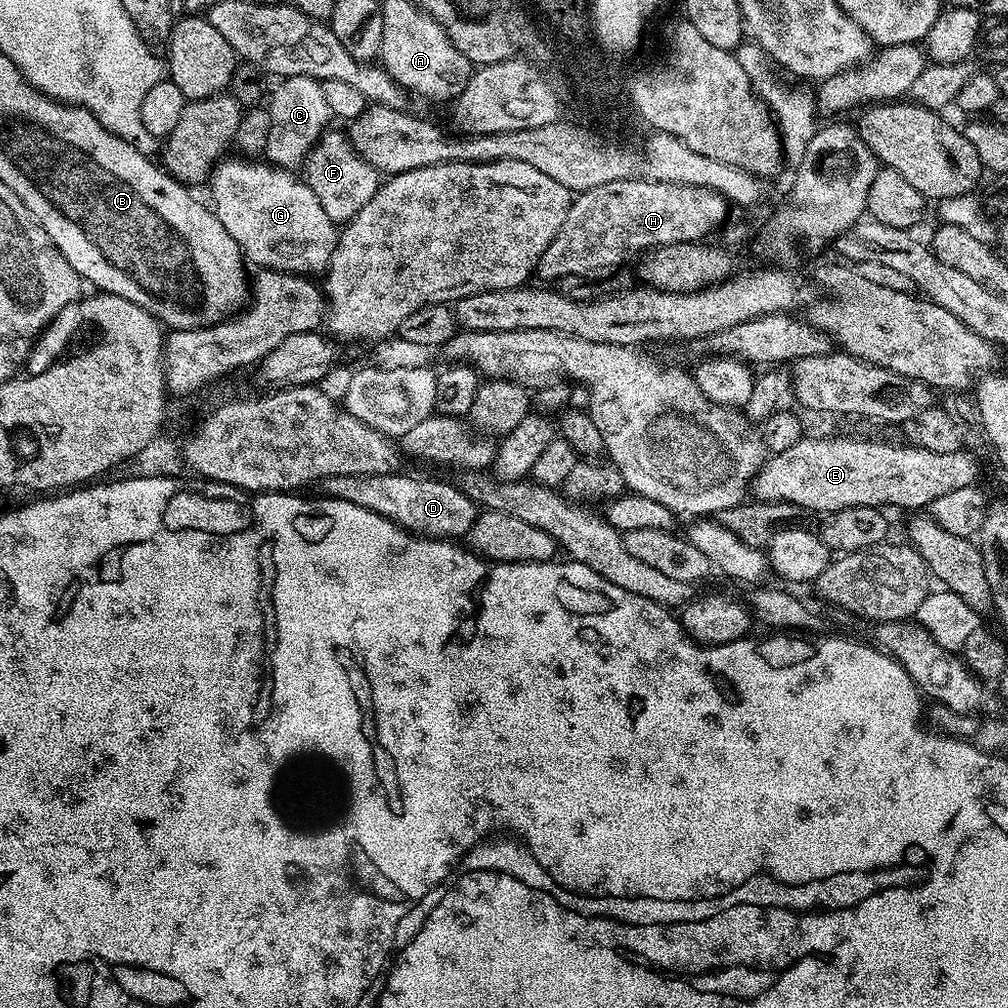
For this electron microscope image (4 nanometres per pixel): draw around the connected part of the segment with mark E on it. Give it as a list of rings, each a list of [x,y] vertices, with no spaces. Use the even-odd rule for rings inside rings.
[[[824,436],[821,440],[803,438],[787,450],[771,455],[760,468],[760,473],[752,481],[750,488],[753,493],[756,491],[754,496],[757,500],[786,502],[798,510],[809,508],[812,512],[831,514],[858,506],[883,509],[884,504],[893,504],[896,508],[924,510],[938,498],[942,498],[942,494],[950,494],[950,490],[962,490],[962,486],[977,483],[976,475],[980,472],[980,464],[968,450],[954,454],[934,454],[934,450],[911,447],[907,448],[904,444],[883,444],[880,440],[851,440],[848,436]]]

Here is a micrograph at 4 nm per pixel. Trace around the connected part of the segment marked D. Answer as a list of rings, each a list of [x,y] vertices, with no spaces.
[[[399,471],[386,474],[370,474],[369,476],[331,476],[322,482],[327,495],[333,500],[354,502],[354,506],[362,506],[366,510],[374,510],[374,514],[382,514],[382,518],[393,520],[399,528],[404,528],[421,538],[457,538],[467,535],[470,526],[478,515],[478,505],[455,483],[447,484],[444,480],[423,480],[420,476],[400,476]]]

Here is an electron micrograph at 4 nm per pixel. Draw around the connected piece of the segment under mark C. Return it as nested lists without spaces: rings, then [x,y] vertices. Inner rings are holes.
[[[286,77],[277,84],[280,85],[273,92],[271,89],[266,100],[270,127],[266,134],[263,155],[278,168],[292,170],[307,160],[308,151],[329,127],[328,120],[331,121],[333,115],[326,102],[323,83],[314,77]]]

